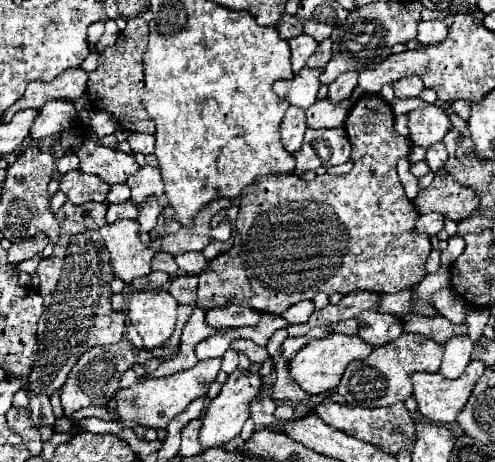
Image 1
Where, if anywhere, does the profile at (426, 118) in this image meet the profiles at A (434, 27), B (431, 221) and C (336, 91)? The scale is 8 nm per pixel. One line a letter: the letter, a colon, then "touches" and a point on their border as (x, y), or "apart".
A: apart
B: apart
C: apart

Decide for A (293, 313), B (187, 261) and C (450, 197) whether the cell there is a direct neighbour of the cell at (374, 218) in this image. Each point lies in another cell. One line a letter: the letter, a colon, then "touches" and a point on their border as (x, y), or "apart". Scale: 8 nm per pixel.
A: touches (294, 304)
B: touches (202, 269)
C: touches (415, 208)

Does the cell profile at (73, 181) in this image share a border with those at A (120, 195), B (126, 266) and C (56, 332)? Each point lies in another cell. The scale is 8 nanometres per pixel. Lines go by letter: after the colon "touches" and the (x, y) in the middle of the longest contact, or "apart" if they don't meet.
A: touches (107, 194)
B: apart
C: touches (86, 202)

